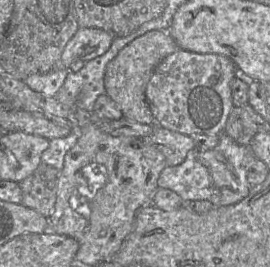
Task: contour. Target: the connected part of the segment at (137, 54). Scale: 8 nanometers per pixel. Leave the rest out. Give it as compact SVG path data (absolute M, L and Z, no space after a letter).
M152 30L122 48L106 65L105 94L119 106L123 118L143 124L156 124L146 100L146 85L158 64L177 50L177 44L167 31Z

